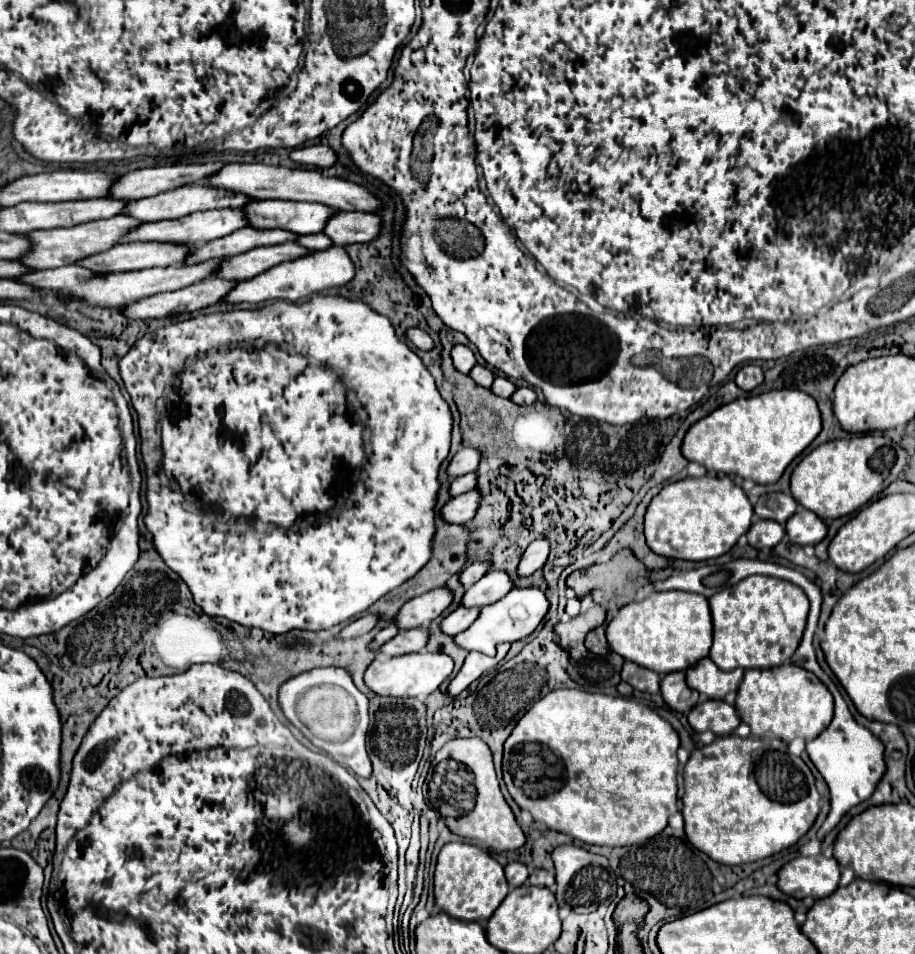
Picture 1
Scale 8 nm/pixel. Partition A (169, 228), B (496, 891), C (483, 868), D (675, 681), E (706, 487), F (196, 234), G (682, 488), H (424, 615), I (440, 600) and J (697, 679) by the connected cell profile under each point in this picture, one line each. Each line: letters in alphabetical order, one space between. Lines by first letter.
A F
B C
D
E G
H I
J

